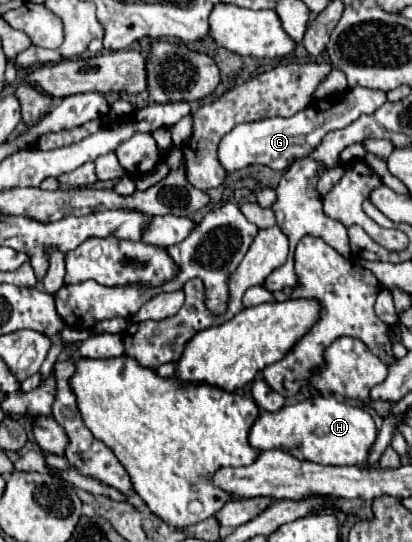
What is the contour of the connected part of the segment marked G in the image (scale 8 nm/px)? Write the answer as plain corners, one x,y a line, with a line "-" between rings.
351,87
337,97
313,101
303,113
297,113
293,117
287,117
287,119
275,117
275,119
261,119
255,123
237,125
231,133
227,133
221,139
219,161
227,171
245,169
249,165
267,165
271,169
283,171
289,167
289,163
307,157
319,145
319,141
325,133
343,129
343,127
351,125
355,119
359,119
361,115
375,113
385,101
387,101
387,95
383,91

